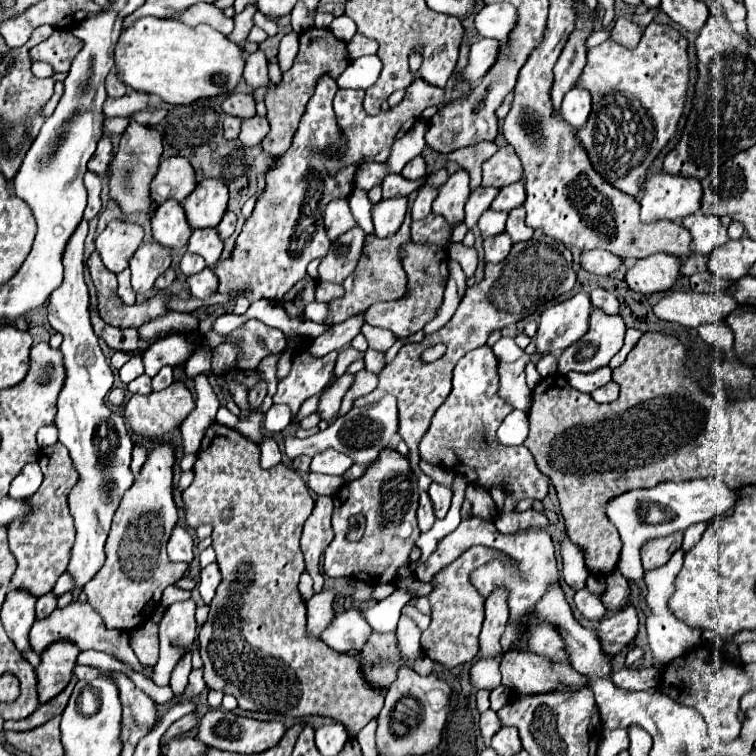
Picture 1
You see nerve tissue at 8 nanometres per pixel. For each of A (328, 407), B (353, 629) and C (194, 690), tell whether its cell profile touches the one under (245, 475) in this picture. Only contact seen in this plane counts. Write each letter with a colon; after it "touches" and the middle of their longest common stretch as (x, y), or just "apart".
A: apart
B: touches (331, 647)
C: touches (204, 680)

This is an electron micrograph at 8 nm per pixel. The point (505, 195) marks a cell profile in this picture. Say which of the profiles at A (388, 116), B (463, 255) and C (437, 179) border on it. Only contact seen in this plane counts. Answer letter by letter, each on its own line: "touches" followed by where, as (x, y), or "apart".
A: apart
B: apart
C: apart

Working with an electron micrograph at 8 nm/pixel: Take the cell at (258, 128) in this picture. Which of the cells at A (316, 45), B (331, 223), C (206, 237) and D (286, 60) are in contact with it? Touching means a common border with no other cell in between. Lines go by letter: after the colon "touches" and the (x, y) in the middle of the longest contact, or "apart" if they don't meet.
A: touches (269, 130)
B: apart
C: apart
D: apart

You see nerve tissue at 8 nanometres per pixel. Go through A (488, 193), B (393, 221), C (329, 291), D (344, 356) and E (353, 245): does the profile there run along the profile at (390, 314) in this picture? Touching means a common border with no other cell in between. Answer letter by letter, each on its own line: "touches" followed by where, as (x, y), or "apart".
A: apart
B: apart
C: apart
D: apart
E: apart

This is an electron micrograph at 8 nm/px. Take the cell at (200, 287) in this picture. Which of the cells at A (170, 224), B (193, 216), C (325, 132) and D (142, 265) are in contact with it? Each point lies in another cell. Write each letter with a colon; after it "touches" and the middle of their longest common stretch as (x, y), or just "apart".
A: apart
B: apart
C: touches (217, 278)
D: apart

